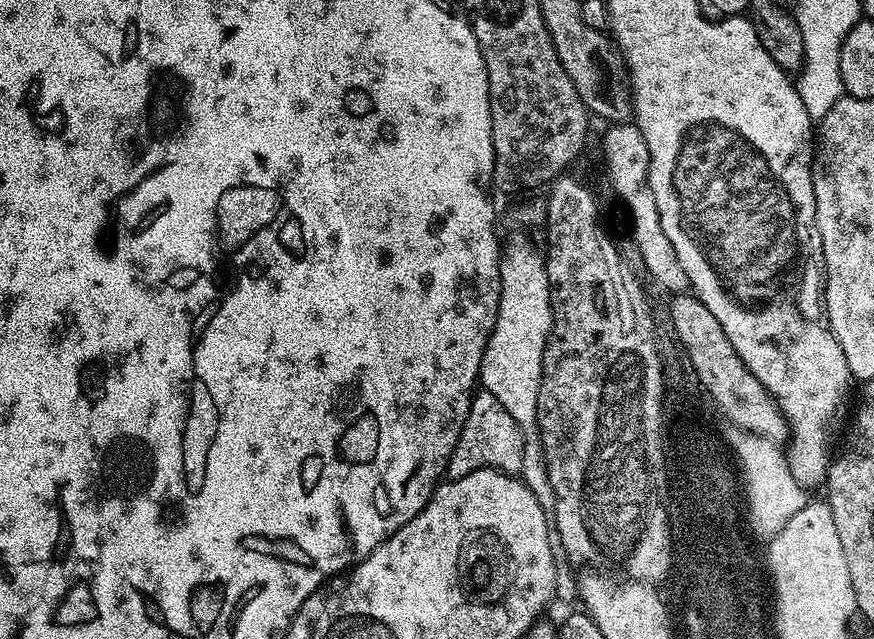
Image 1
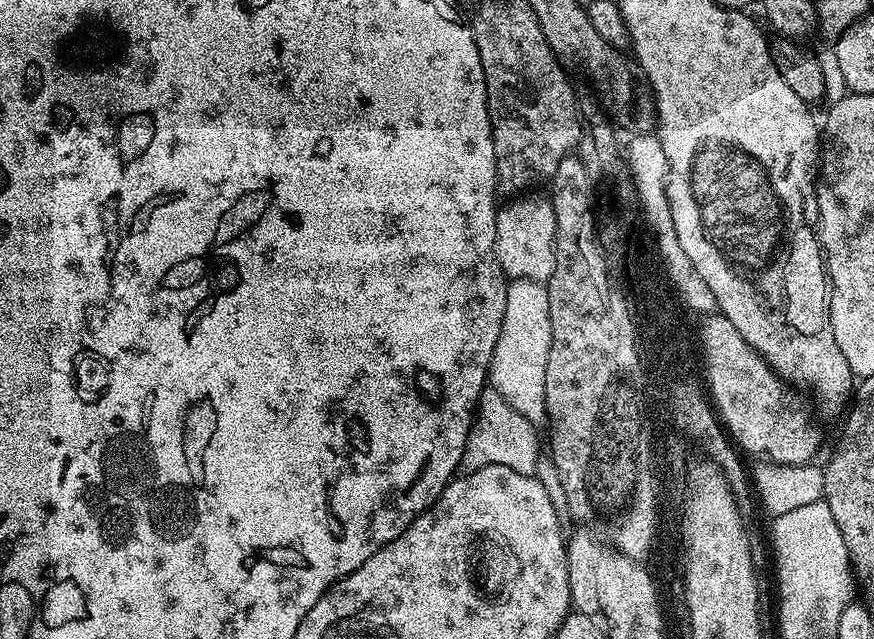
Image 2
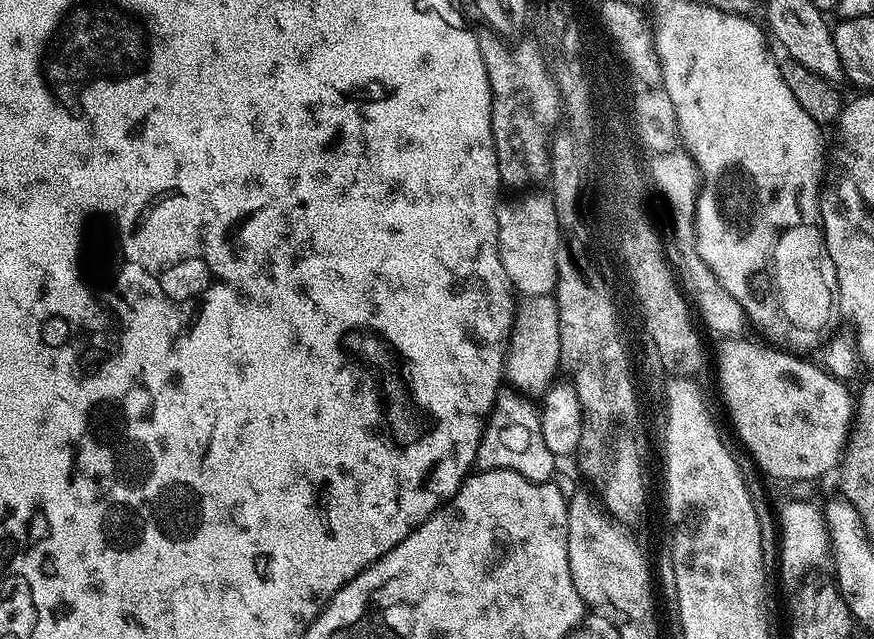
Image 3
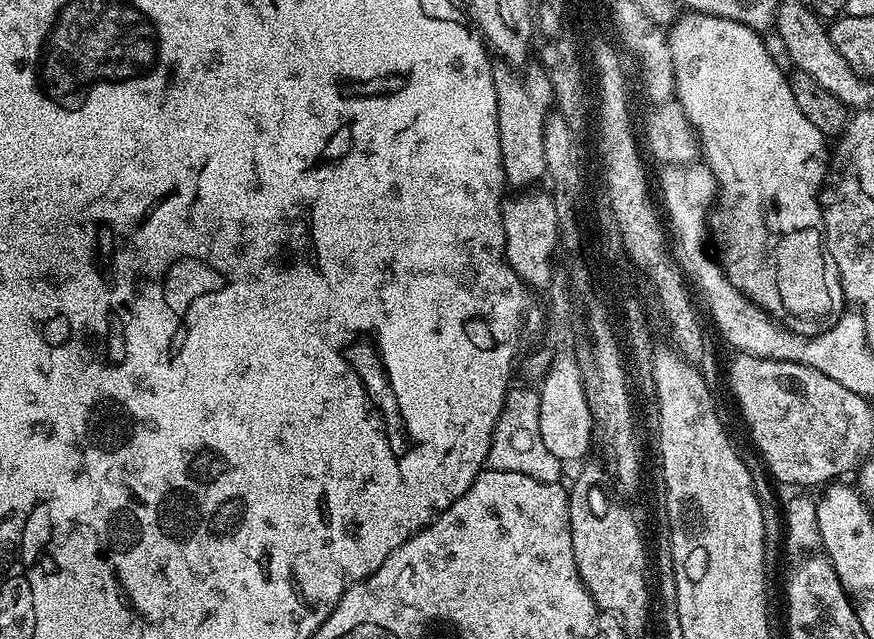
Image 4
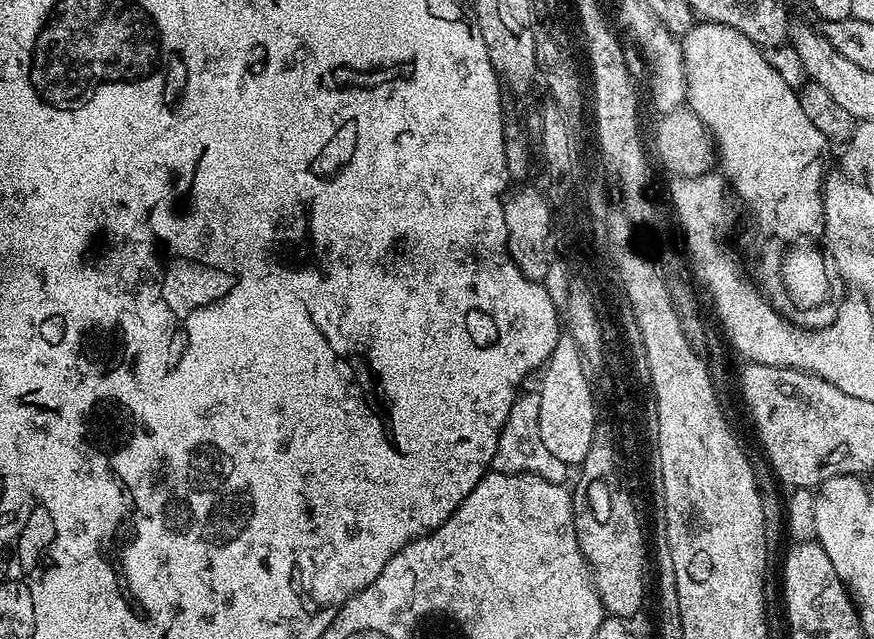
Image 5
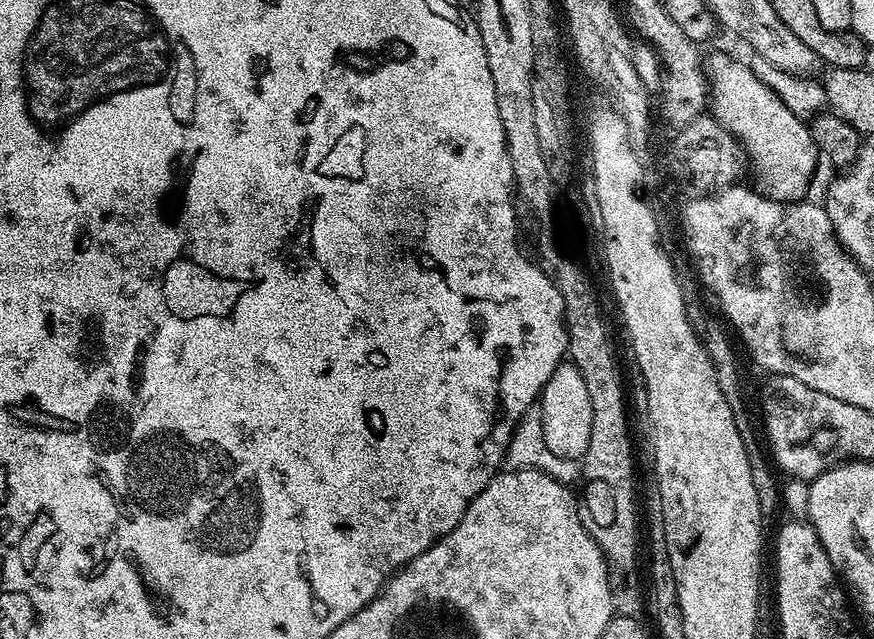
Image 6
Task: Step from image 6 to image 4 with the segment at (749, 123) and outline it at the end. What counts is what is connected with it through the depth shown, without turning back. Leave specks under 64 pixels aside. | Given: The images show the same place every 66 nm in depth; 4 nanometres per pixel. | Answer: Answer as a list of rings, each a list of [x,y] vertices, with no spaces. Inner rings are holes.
[[[688,10],[683,14],[685,16],[677,15],[671,21],[666,32],[666,43],[672,59],[675,99],[680,101],[689,125],[694,129],[694,136],[698,141],[703,163],[707,164],[716,179],[714,207],[707,217],[706,224],[710,229],[711,243],[713,240],[717,250],[720,251],[718,263],[724,269],[728,282],[735,286],[750,303],[756,305],[765,316],[775,321],[781,329],[787,329],[793,335],[805,338],[822,334],[837,324],[846,311],[840,275],[828,254],[822,231],[824,214],[820,206],[820,190],[824,187],[824,177],[830,163],[830,148],[829,145],[828,148],[824,145],[827,144],[826,138],[818,130],[818,126],[814,126],[814,122],[810,122],[810,118],[806,118],[806,114],[802,114],[802,110],[798,110],[798,102],[794,102],[794,94],[790,94],[788,76],[776,65],[775,58],[768,53],[768,48],[764,45],[765,37],[761,33],[746,27],[745,24],[734,22],[730,18],[711,16],[706,12]]]

